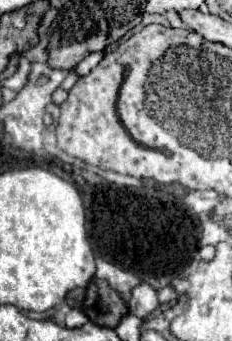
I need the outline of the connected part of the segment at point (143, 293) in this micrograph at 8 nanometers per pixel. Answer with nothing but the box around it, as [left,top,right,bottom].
[127,284,159,318]

